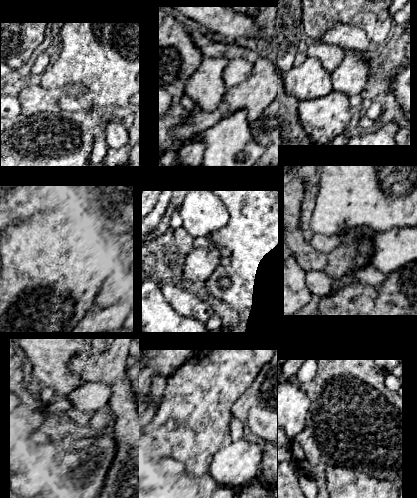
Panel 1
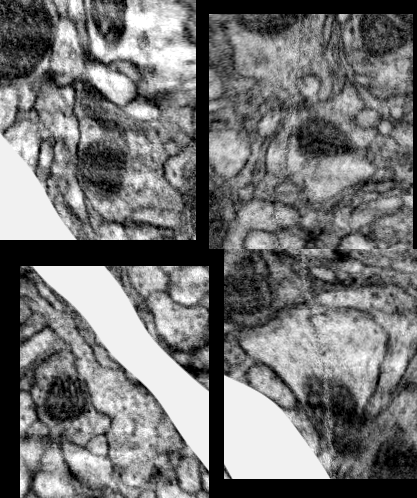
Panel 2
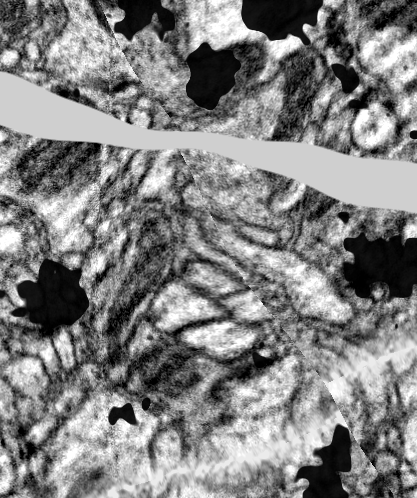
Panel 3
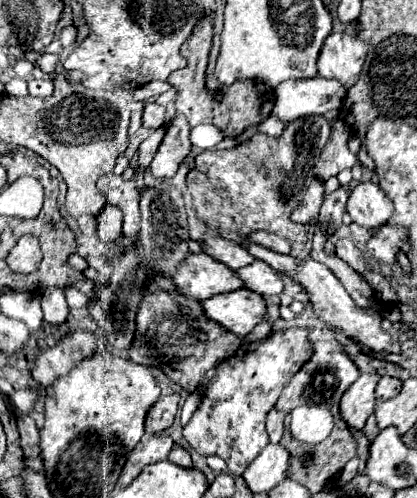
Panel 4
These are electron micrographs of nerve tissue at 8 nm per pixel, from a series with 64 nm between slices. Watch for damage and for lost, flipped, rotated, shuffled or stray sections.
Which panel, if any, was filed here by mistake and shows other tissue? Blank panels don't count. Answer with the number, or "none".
none

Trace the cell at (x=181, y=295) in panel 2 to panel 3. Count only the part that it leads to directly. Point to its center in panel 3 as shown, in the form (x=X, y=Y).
(x=179, y=305)

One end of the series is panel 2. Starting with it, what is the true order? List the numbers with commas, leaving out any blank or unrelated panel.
2, 1, 4, 3

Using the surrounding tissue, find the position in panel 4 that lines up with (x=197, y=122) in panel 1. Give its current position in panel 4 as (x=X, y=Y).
(x=350, y=435)

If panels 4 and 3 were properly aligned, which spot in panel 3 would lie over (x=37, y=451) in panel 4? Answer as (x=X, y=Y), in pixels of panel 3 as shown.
(x=48, y=480)

